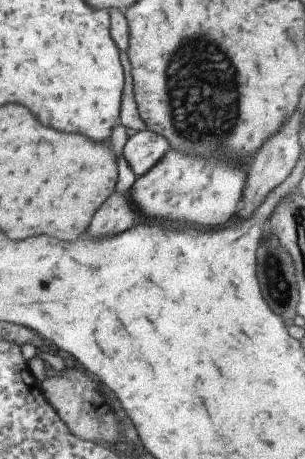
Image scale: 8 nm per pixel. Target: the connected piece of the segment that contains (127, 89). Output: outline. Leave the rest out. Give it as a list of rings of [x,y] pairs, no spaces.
[[[119,51],[119,62],[123,71],[123,88],[120,102],[119,123],[127,129],[133,129],[137,132],[147,130],[145,124],[139,118],[137,106],[135,106],[135,98],[133,98],[133,78],[131,78],[131,66],[126,52]]]

